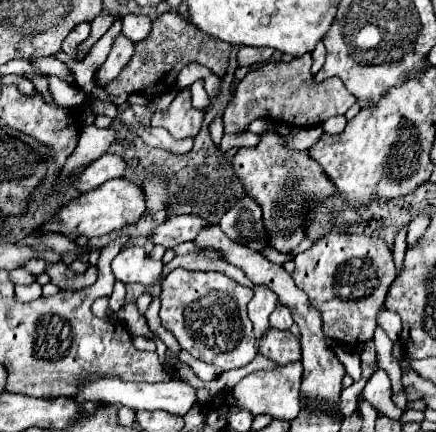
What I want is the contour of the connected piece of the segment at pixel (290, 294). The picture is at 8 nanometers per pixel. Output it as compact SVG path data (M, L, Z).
M208 225L208 227L200 229L200 233L196 235L194 243L196 243L198 249L212 249L212 251L220 253L220 257L224 257L226 263L240 267L244 271L244 275L254 285L266 285L268 289L272 289L276 293L276 297L278 297L278 303L290 309L294 321L300 327L300 335L302 335L300 337L300 341L302 341L302 361L300 363L304 367L304 373L302 373L302 387L300 389L302 389L304 397L308 401L312 401L314 405L320 403L322 407L328 407L328 409L338 411L338 397L340 397L340 389L342 389L340 381L342 381L342 377L346 373L344 371L344 365L338 361L338 357L334 355L334 351L326 345L324 333L322 333L322 317L320 317L320 313L316 309L312 309L306 293L302 293L296 287L292 275L286 273L282 265L270 263L260 251L252 251L250 247L246 247L246 245L242 245L238 241L228 239L218 225Z

